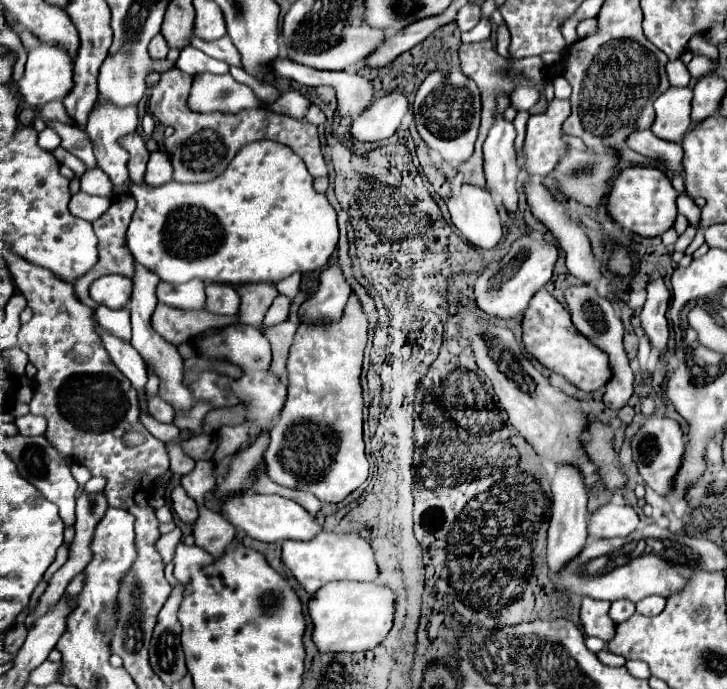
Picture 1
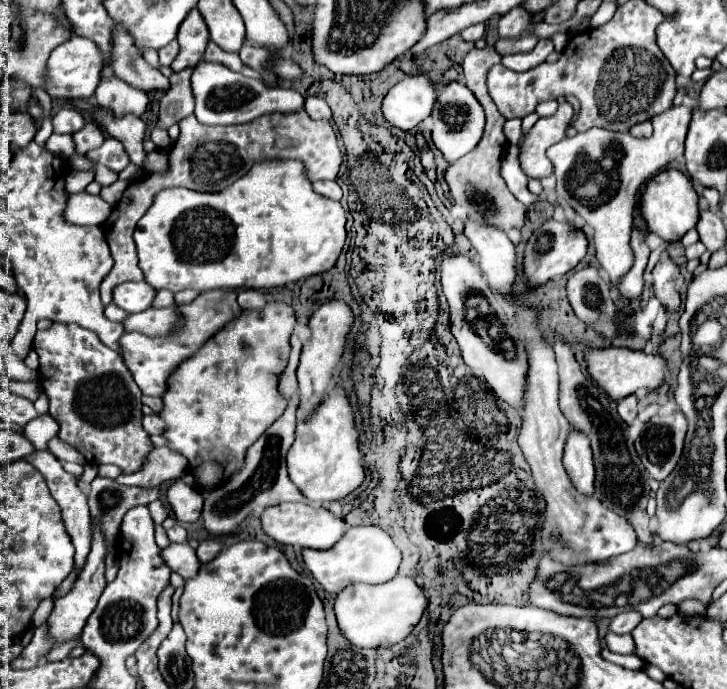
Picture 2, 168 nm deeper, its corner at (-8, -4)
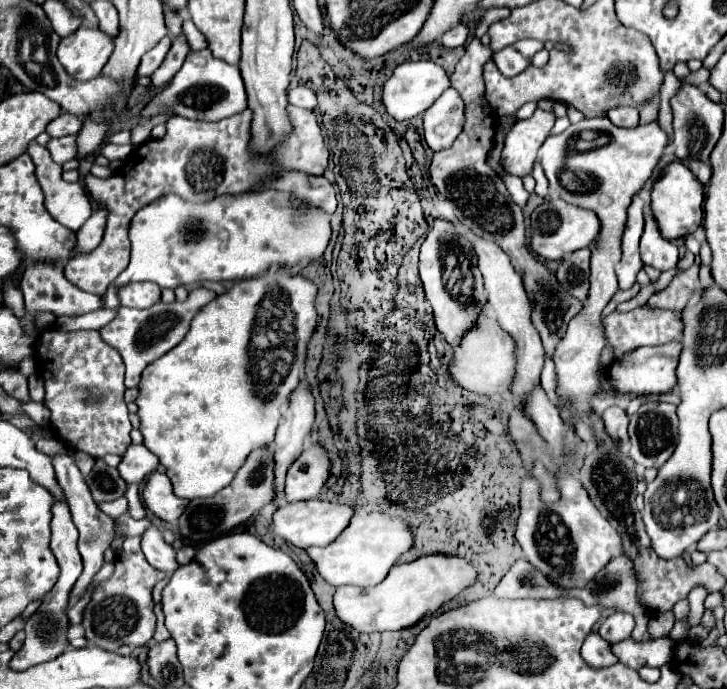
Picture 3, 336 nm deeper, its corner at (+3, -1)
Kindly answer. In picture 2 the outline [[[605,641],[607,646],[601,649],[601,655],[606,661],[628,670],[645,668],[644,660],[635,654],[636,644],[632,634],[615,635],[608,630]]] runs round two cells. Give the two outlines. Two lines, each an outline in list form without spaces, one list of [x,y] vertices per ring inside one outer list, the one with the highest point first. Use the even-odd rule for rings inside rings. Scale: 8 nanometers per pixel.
[[[608,630],[607,635],[605,635],[605,641],[607,647],[609,647],[613,653],[632,655],[636,652],[636,644],[632,634],[615,635]]]
[[[607,646],[601,649],[601,655],[606,661],[628,670],[644,669],[646,666],[644,660],[640,659],[638,655],[621,655],[619,653],[613,653]]]

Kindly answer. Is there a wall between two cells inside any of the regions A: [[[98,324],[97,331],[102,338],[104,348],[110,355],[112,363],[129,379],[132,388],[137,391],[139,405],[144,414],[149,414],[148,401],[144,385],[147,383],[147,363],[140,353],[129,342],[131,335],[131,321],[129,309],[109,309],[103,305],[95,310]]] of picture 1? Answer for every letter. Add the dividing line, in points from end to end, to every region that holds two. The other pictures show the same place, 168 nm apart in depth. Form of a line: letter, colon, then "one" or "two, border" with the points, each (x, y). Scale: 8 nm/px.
A: two, border (98, 326), (109, 334), (128, 342)

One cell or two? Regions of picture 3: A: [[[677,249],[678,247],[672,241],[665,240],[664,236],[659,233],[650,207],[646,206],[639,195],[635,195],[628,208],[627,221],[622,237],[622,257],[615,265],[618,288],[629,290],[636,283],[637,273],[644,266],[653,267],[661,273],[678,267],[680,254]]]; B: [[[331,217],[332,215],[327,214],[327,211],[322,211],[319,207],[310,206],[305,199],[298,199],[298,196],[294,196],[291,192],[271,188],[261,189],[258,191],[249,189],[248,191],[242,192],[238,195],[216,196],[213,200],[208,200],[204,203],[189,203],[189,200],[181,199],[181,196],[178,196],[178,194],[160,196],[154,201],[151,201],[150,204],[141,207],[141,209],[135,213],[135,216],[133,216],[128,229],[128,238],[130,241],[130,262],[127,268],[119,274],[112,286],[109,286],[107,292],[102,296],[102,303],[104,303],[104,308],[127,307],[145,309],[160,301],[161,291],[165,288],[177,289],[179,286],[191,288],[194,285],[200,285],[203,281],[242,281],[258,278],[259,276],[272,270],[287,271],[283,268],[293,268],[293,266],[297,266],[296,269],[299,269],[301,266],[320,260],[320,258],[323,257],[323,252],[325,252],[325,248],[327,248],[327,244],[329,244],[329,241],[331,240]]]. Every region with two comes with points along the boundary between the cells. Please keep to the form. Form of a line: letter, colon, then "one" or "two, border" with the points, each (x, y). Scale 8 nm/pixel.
A: two, border (647, 206), (643, 210), (643, 231), (639, 239), (639, 257), (644, 265)
B: two, border (161, 289), (153, 281), (146, 280), (118, 284), (115, 293), (120, 306)

